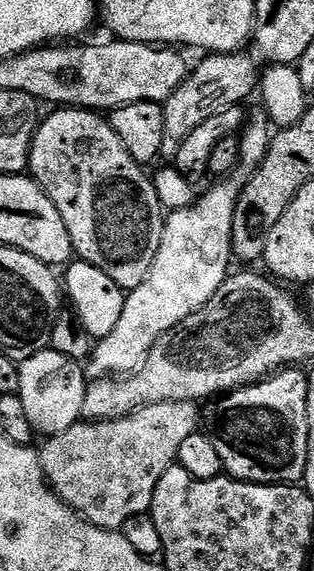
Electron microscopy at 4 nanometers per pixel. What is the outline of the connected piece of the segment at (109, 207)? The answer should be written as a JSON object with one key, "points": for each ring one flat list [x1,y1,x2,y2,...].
{"points":[[55,108,47,119,38,123,35,138,31,141,29,174,39,187,53,200,69,228,71,249,78,261,101,268,124,292,136,290,149,276,157,248,161,248,161,232,165,211,155,191,154,181,144,167,125,152,121,136,113,132,110,121,102,113,78,108]]}

